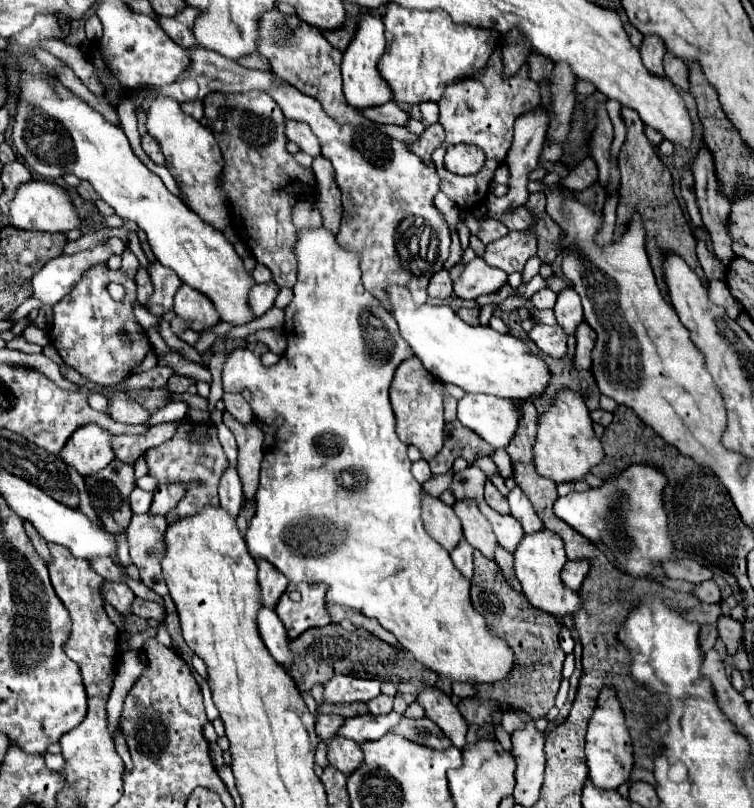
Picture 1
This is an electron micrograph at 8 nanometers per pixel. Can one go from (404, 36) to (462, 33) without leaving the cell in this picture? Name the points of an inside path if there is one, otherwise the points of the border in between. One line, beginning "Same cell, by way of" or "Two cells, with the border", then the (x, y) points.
Same cell, by way of (412, 47)

